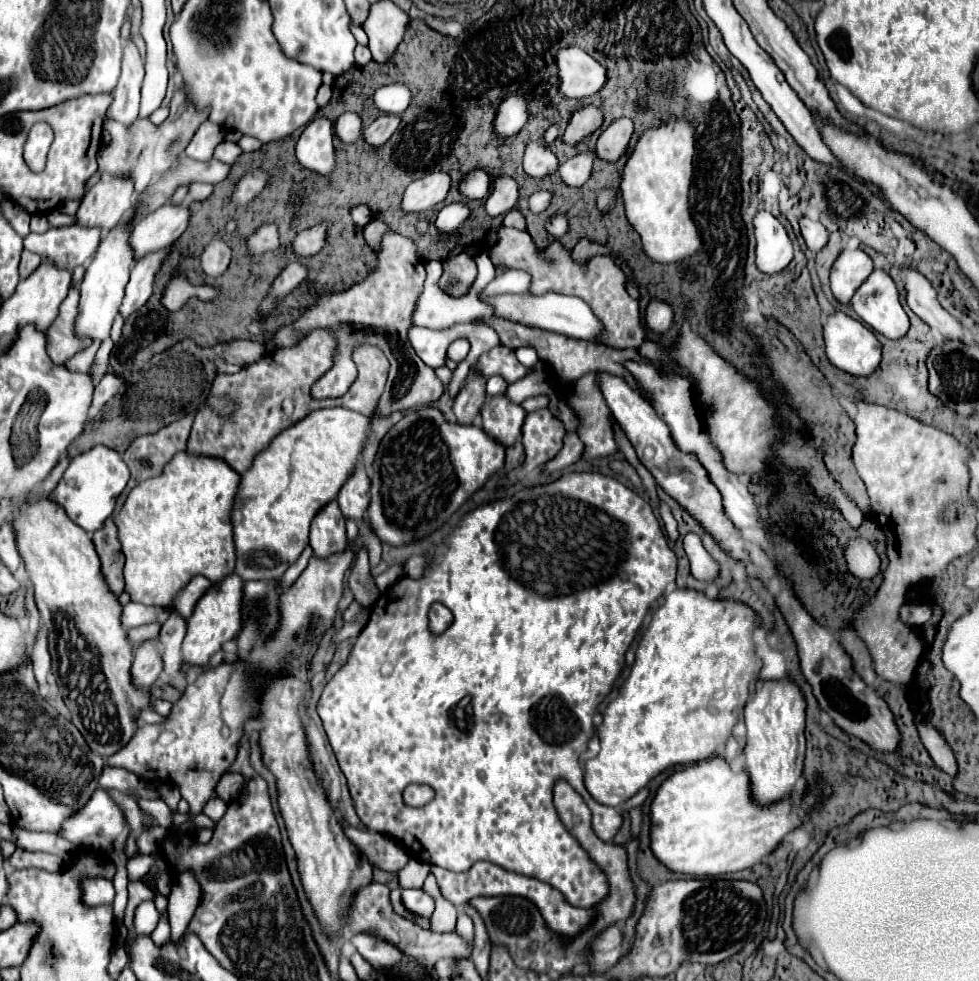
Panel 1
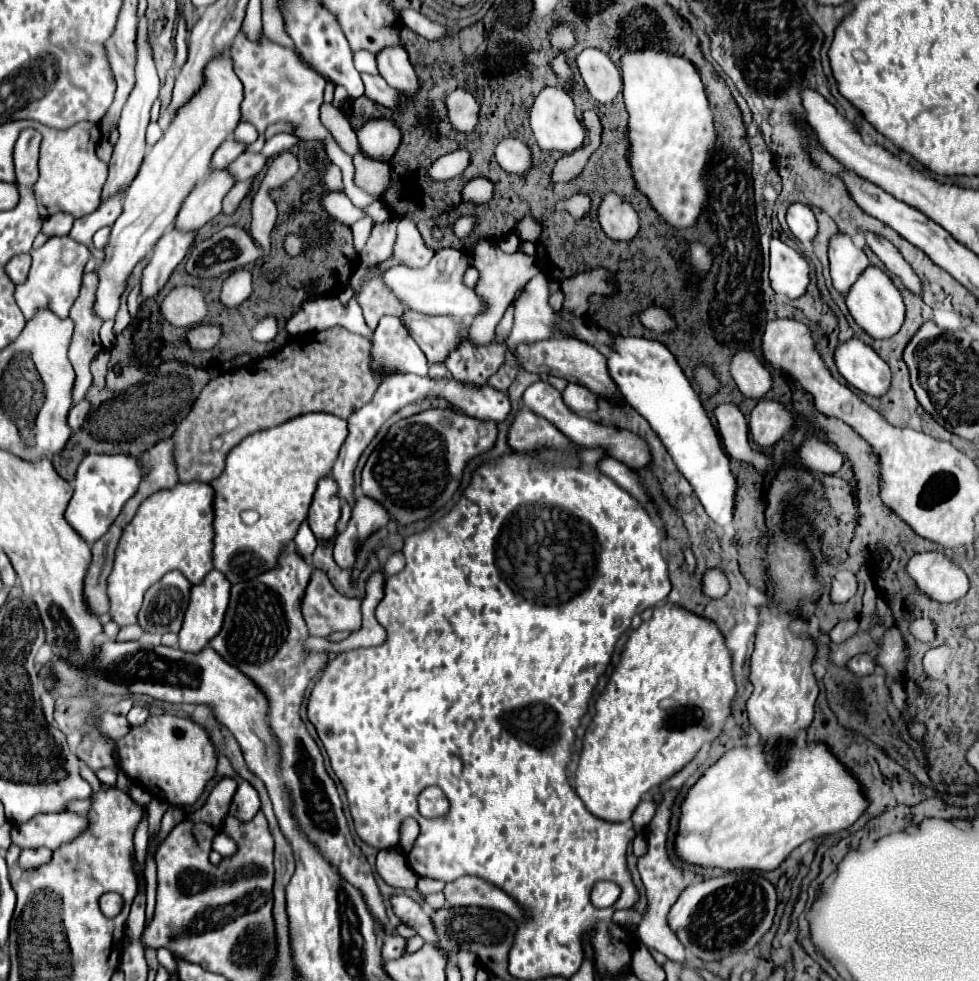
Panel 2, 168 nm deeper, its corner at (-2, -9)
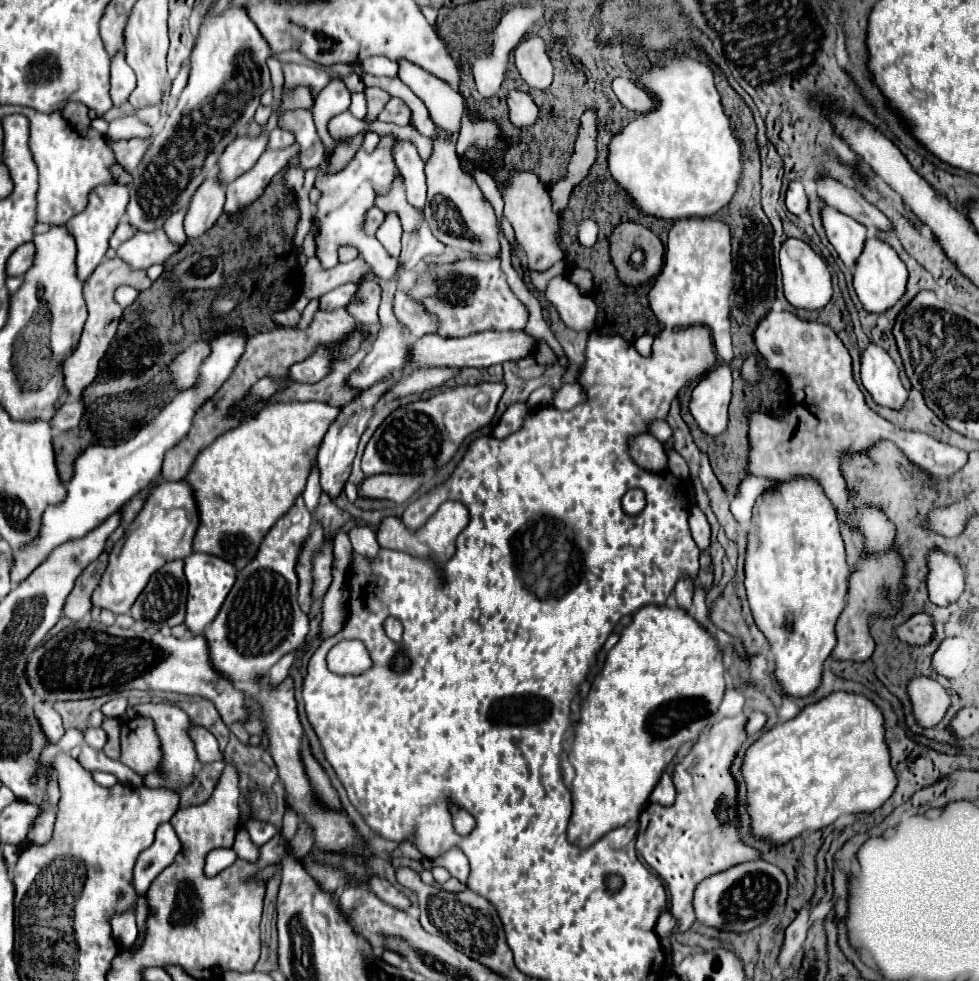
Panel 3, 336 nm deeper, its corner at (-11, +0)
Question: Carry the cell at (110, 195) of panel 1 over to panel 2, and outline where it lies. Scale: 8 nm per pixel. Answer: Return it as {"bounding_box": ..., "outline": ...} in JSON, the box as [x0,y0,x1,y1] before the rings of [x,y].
{"bounding_box":[103,16,159,198],"outline":[[[141,16],[139,18],[139,26],[137,26],[137,64],[135,64],[135,88],[131,90],[123,110],[121,110],[121,118],[119,118],[119,140],[115,144],[111,162],[109,162],[109,178],[107,178],[107,186],[103,188],[103,198],[115,194],[119,188],[127,186],[127,182],[131,182],[131,178],[135,178],[135,170],[139,170],[139,162],[143,162],[143,154],[147,150],[145,146],[145,128],[149,124],[149,110],[153,106],[153,102],[159,96],[159,76],[155,70],[155,58],[151,52],[151,44],[149,44],[149,28],[147,28],[147,18]]]}

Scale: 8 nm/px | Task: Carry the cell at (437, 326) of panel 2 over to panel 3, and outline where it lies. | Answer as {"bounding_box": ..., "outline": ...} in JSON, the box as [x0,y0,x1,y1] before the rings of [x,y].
{"bounding_box":[394,291,440,337],"outline":[[[396,291],[394,297],[394,315],[410,329],[410,333],[414,337],[424,337],[428,333],[436,333],[436,325],[440,325],[432,313],[428,313],[424,309],[424,305],[420,305],[420,301],[412,299],[410,295]]]}

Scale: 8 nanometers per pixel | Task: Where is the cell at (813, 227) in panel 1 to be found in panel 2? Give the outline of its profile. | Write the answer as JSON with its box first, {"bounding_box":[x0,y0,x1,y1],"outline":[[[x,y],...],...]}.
{"bounding_box":[785,202,817,246],"outline":[[[795,202],[795,204],[791,204],[787,208],[787,216],[785,218],[787,218],[787,226],[793,232],[793,236],[809,246],[813,236],[817,234],[817,220],[815,220],[811,208],[805,206],[805,204]]]}

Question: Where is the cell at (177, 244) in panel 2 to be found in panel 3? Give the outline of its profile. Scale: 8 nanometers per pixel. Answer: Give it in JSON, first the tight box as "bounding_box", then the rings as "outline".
{"bounding_box":[184,175,224,239],"outline":[[[214,175],[208,177],[198,191],[194,193],[188,213],[184,217],[184,233],[188,239],[196,239],[204,233],[208,233],[216,219],[222,215],[224,211],[224,187],[220,183],[216,183]]]}

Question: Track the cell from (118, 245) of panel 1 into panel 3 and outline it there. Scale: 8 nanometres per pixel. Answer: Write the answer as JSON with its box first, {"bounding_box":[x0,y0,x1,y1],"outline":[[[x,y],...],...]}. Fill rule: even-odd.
{"bounding_box":[126,3,270,231],"outline":[[[230,3],[230,7],[224,13],[210,13],[204,17],[200,25],[200,35],[196,39],[194,51],[190,55],[190,79],[188,85],[184,87],[178,105],[170,111],[166,117],[166,123],[162,131],[154,137],[152,145],[148,147],[146,155],[142,157],[142,163],[138,171],[134,173],[134,181],[128,185],[130,189],[130,203],[126,209],[126,219],[128,223],[138,229],[138,231],[156,231],[162,229],[164,221],[176,213],[178,209],[186,207],[196,193],[196,189],[202,185],[204,177],[212,173],[216,167],[216,161],[220,153],[226,149],[226,145],[244,129],[248,127],[248,121],[254,117],[258,105],[260,105],[260,95],[264,89],[270,89],[270,71],[266,67],[266,59],[270,55],[270,47],[260,35],[258,27],[250,21],[246,15],[244,7]],[[188,119],[190,123],[182,127],[182,121]]]}

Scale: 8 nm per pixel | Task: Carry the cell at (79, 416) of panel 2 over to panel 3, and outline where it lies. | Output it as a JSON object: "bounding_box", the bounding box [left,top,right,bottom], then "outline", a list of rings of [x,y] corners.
{"bounding_box":[50,401,84,433],"outline":[[[68,401],[58,409],[58,413],[54,415],[50,425],[52,425],[54,433],[68,431],[68,429],[78,427],[82,415],[84,415],[84,403],[82,401]]]}

